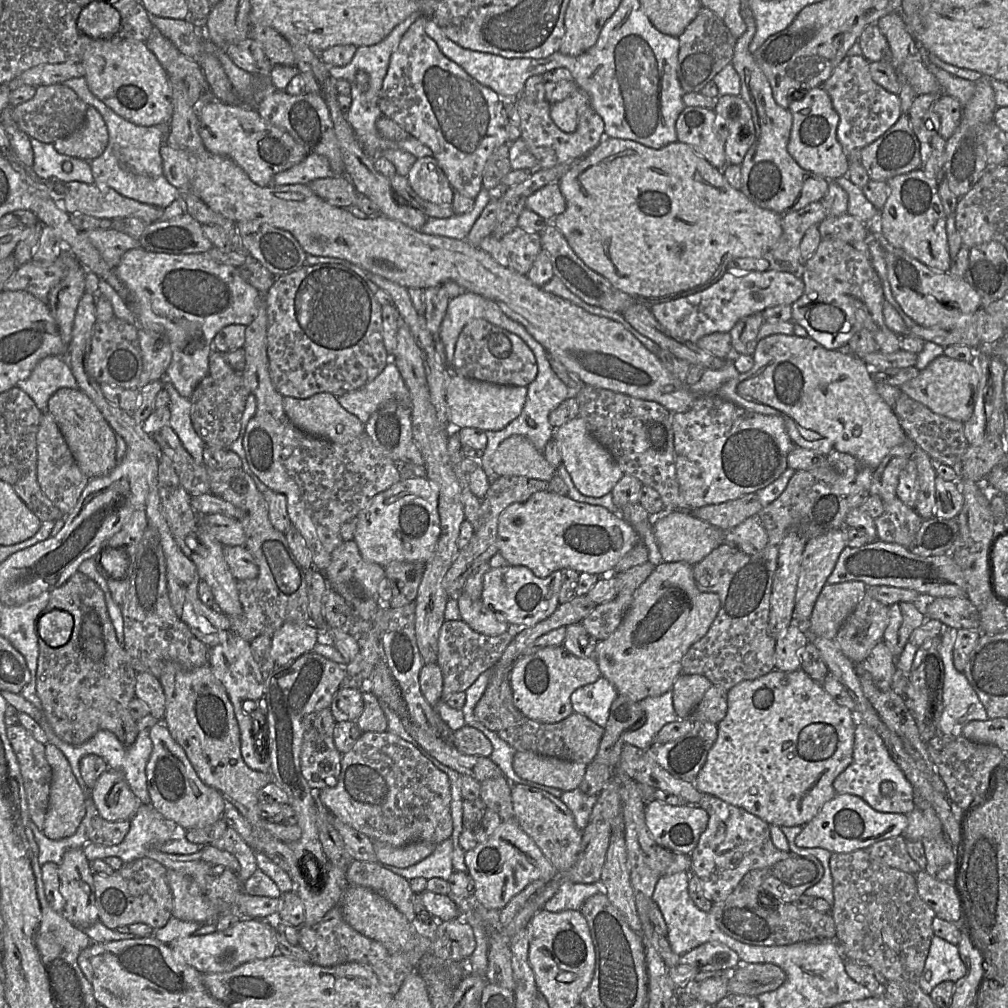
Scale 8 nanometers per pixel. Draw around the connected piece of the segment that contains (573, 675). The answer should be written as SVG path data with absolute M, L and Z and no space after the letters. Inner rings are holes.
M562 645L521 657L512 669L510 686L515 707L526 717L544 724L560 722L574 713L571 695L602 676L595 658L579 658Z

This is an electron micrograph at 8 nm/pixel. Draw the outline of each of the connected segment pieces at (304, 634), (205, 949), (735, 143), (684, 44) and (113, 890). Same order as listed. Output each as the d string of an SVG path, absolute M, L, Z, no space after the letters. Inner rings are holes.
M312 623L283 624L272 636L271 655L276 666L282 667L300 656L313 652L318 643L318 629Z
M260 919L240 920L224 931L207 935L182 937L171 942L169 946L178 958L202 974L230 972L244 963L270 958L278 951L271 921Z
M722 95L717 98L714 111L724 119L729 131L724 142L727 162L741 165L756 140L751 109L741 96Z
M702 7L696 18L678 37L677 77L686 93L700 92L728 64L732 63L736 38L711 10Z
M150 858L137 859L112 876L93 874L99 921L110 929L144 923L153 929L164 927L173 916L173 894L167 881L168 869Z

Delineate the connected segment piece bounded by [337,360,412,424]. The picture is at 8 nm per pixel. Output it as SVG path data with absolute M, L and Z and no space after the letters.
M389 361L384 370L378 375L376 379L374 379L369 384L364 387L357 389L355 391L348 392L346 394L340 395L337 397L338 403L349 413L355 415L362 423L366 423L371 415L384 403L388 401L397 401L400 404L403 404L407 407L411 407L411 417L412 417L412 399L409 392L409 389L401 376L397 366L393 361Z

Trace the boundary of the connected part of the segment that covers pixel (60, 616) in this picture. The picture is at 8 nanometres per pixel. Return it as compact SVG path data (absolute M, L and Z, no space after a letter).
M51 610L42 613L37 622L37 631L47 645L58 648L65 645L72 634L73 616L64 610Z

